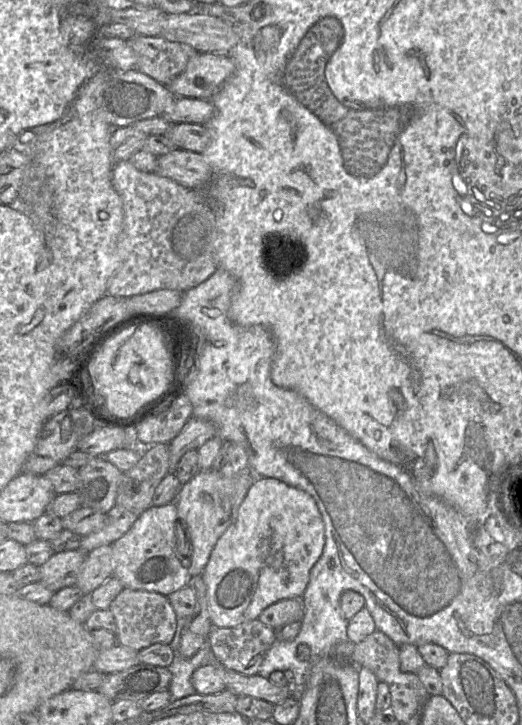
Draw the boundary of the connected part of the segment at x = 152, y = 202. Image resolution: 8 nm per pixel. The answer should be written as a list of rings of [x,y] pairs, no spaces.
[[[130,160],[120,161],[114,165],[112,185],[123,202],[124,223],[119,237],[121,263],[109,279],[107,294],[131,297],[158,289],[184,292],[202,283],[215,272],[215,213],[201,190],[186,188],[155,172],[142,172],[136,169]]]

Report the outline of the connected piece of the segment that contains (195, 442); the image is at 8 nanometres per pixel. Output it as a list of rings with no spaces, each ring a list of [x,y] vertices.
[[[191,416],[179,433],[168,443],[169,472],[175,472],[180,458],[187,451],[197,450],[216,435],[217,427],[213,422]]]

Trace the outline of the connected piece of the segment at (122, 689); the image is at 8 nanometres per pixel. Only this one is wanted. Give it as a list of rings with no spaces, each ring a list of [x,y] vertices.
[[[138,663],[124,671],[106,675],[97,691],[111,701],[142,702],[151,694],[168,689],[171,679],[169,667]]]

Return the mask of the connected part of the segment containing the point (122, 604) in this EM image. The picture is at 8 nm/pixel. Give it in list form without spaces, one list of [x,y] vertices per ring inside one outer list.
[[[123,588],[113,599],[109,608],[117,626],[118,644],[140,651],[156,643],[171,643],[176,630],[177,618],[165,595]]]

